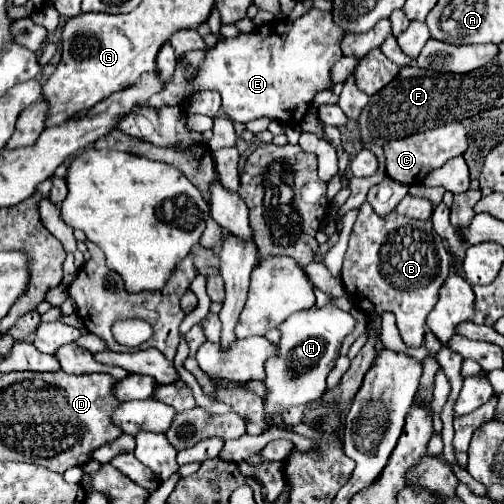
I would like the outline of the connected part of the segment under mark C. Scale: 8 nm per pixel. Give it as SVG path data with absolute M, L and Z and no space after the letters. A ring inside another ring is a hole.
M448 122L428 130L426 134L412 134L408 138L402 140L394 140L388 142L384 146L384 154L386 154L386 172L392 180L412 186L412 184L422 184L422 180L426 178L426 174L434 168L440 168L446 160L464 154L468 148L467 134L464 126L459 122Z

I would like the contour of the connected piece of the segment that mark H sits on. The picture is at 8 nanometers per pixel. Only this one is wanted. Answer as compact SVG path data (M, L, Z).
M328 302L326 306L318 308L312 306L308 310L302 310L298 314L292 314L278 326L280 330L280 342L278 354L274 358L266 360L266 400L264 410L266 418L278 416L282 410L294 406L294 404L308 404L318 400L326 390L326 376L334 368L338 350L342 346L342 340L354 330L356 320L350 312L344 312L334 302Z

